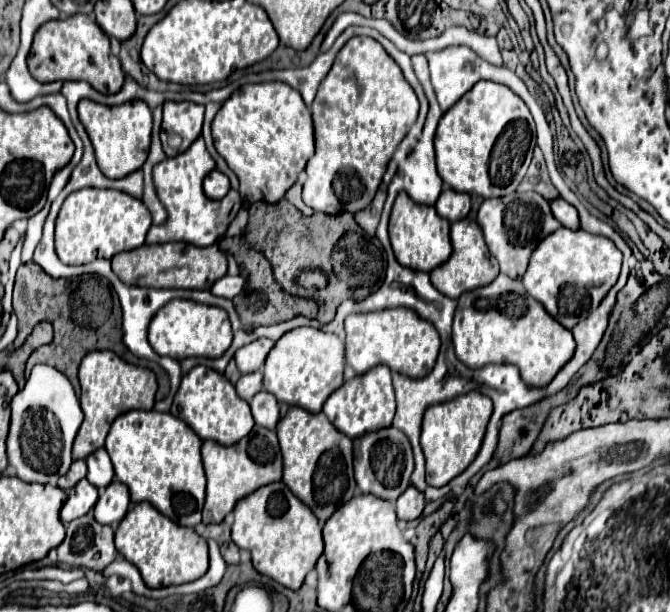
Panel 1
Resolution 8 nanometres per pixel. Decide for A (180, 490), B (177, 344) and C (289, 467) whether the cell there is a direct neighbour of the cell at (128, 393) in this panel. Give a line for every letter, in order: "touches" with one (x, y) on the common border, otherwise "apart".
A: touches (119, 416)
B: apart
C: apart

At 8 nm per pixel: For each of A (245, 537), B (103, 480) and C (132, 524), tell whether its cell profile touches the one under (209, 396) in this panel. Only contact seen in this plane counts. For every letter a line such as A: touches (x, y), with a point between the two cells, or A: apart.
A: apart
B: apart
C: apart

